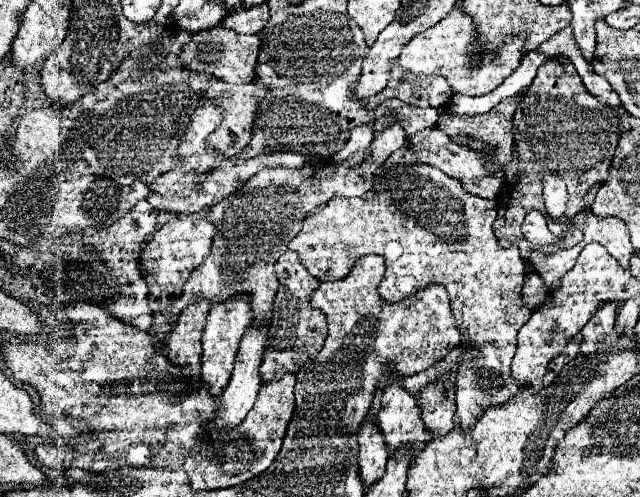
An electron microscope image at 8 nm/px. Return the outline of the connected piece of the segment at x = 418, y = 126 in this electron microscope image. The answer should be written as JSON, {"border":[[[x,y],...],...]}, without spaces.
{"border":[[[406,106],[406,134],[408,138],[420,130],[434,128],[438,122],[436,108],[410,108]]]}

